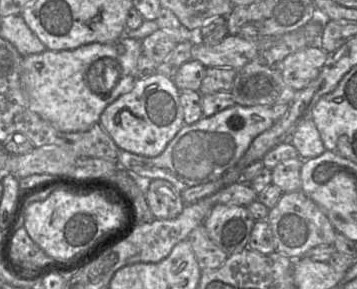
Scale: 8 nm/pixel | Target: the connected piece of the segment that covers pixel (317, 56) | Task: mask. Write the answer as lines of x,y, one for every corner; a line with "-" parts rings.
320,47
305,48
288,55
280,63
283,81
296,90
315,80
330,58
330,53

